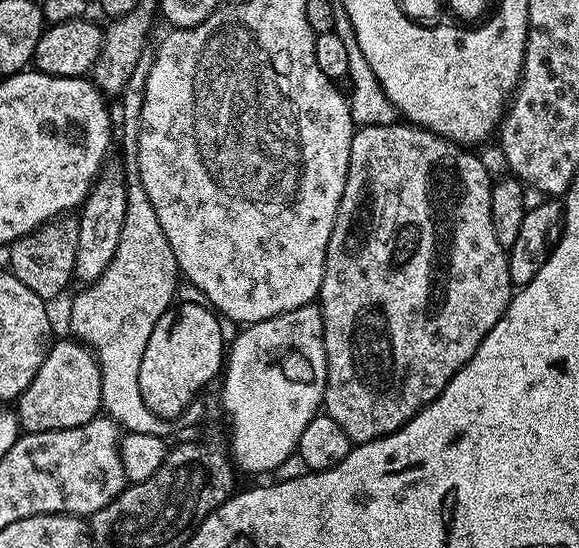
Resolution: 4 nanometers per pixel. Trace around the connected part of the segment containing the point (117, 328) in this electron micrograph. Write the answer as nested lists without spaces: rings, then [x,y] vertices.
[[[146,44],[119,95],[119,146],[121,142],[121,152],[125,156],[123,173],[127,192],[127,212],[123,215],[123,232],[119,232],[119,248],[115,248],[115,256],[111,264],[107,264],[104,275],[82,289],[85,291],[81,294],[81,306],[85,310],[70,312],[69,330],[73,333],[70,335],[82,346],[88,346],[97,358],[101,369],[102,411],[128,433],[146,433],[165,438],[169,436],[172,423],[153,414],[139,392],[139,364],[142,363],[144,349],[155,324],[159,323],[173,302],[169,241],[163,236],[163,228],[159,228],[159,216],[155,216],[155,208],[139,176],[137,137],[141,131],[143,96],[154,53],[154,47]]]

